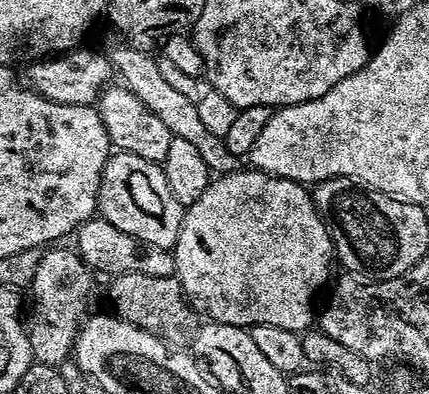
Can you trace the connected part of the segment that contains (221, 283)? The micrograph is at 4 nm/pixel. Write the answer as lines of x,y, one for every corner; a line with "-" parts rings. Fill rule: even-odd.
240,168
231,174
218,175
207,185
205,192
201,192
201,197
194,204
184,209
181,232
173,247
175,273
183,285
183,292
187,295
188,302
204,319
244,328
250,328
257,324
277,324
277,328
289,328
296,332
303,332
313,322
311,297
315,294
315,285
319,282
319,274
325,273
327,265
331,262
331,242
333,246
332,231
329,229
328,223
321,217
319,209
315,207
312,191
304,183
294,182
288,178
278,178
265,173
263,170

